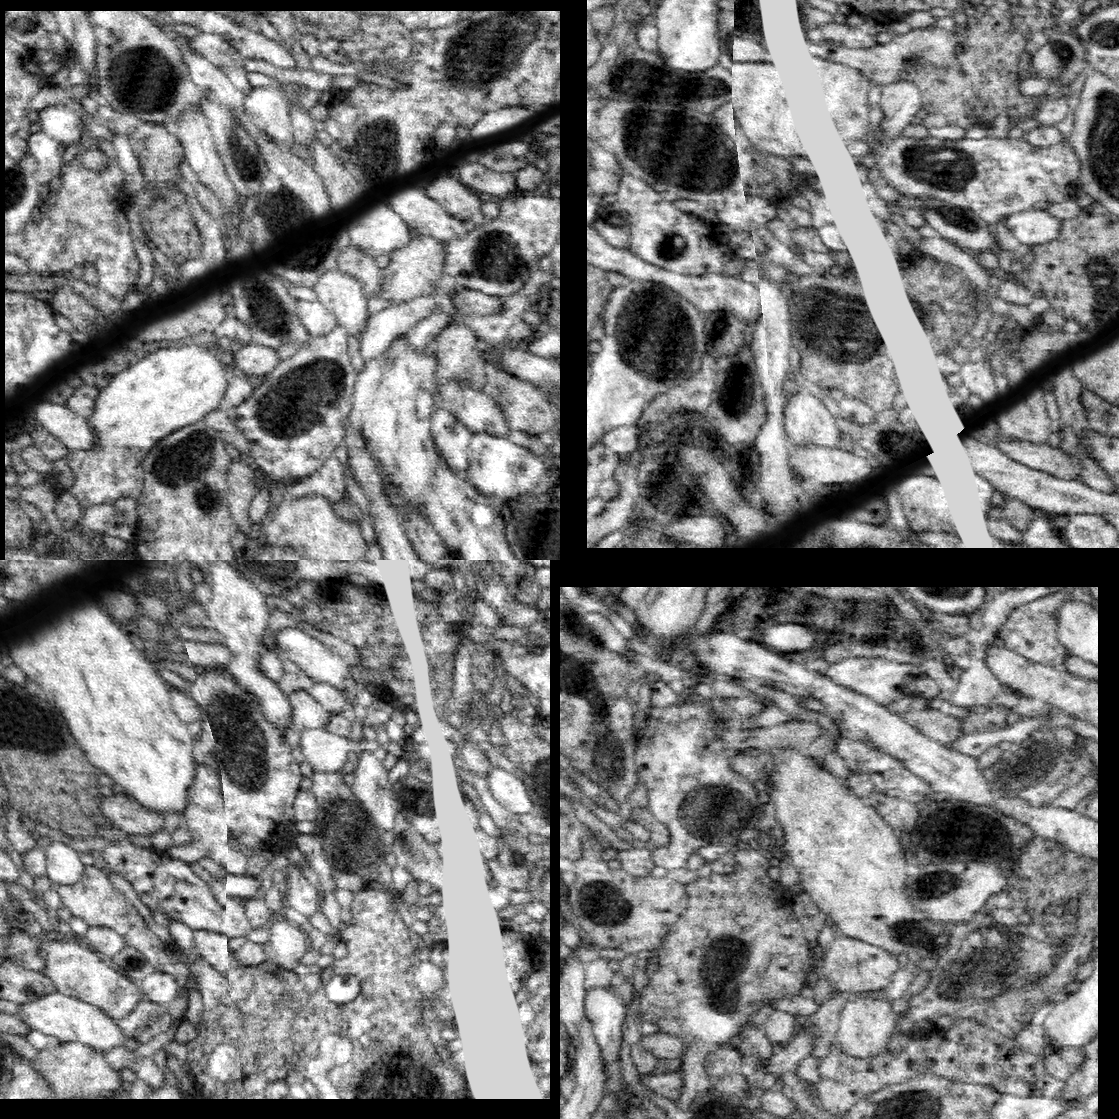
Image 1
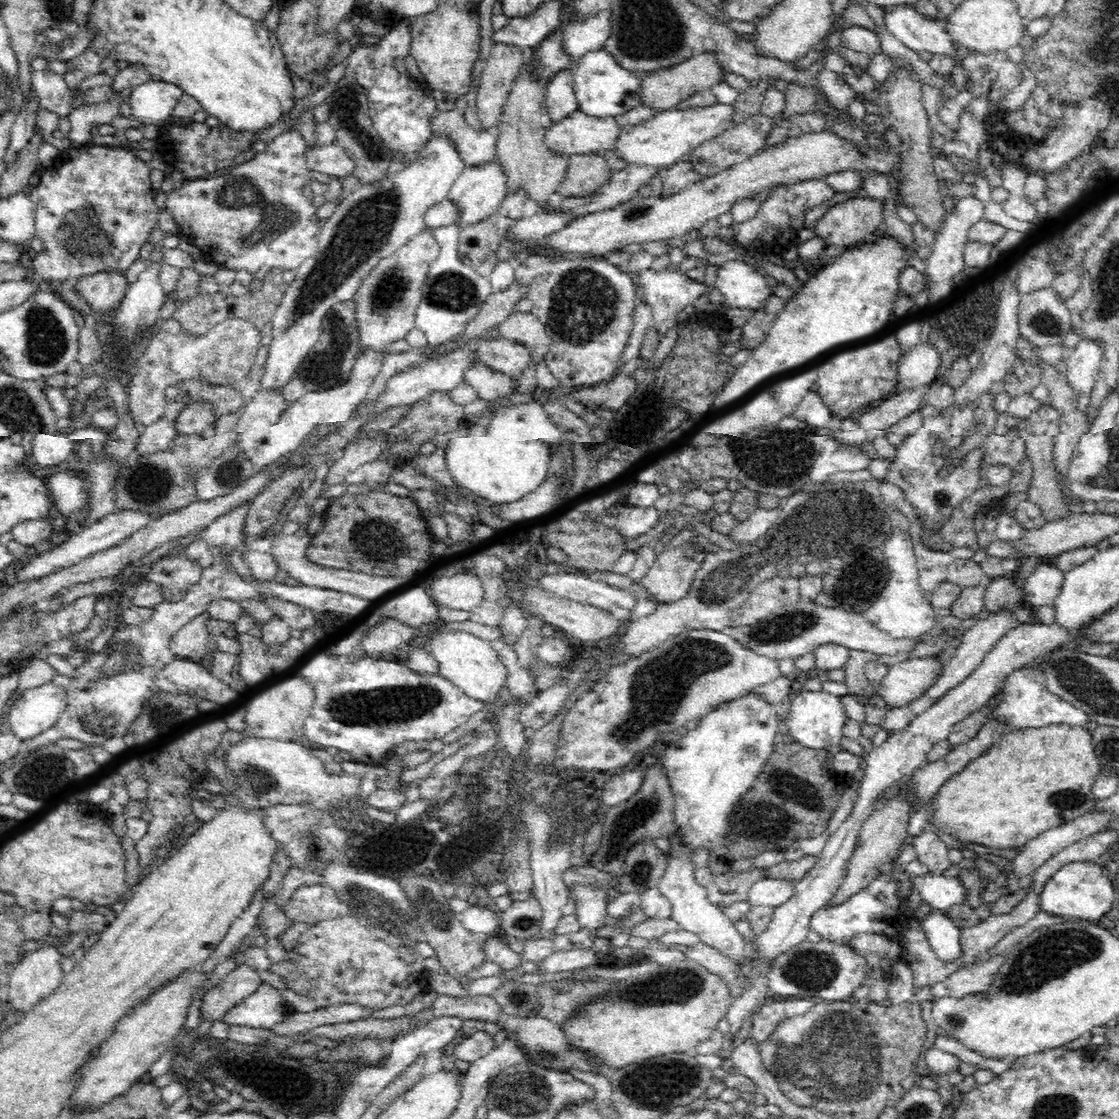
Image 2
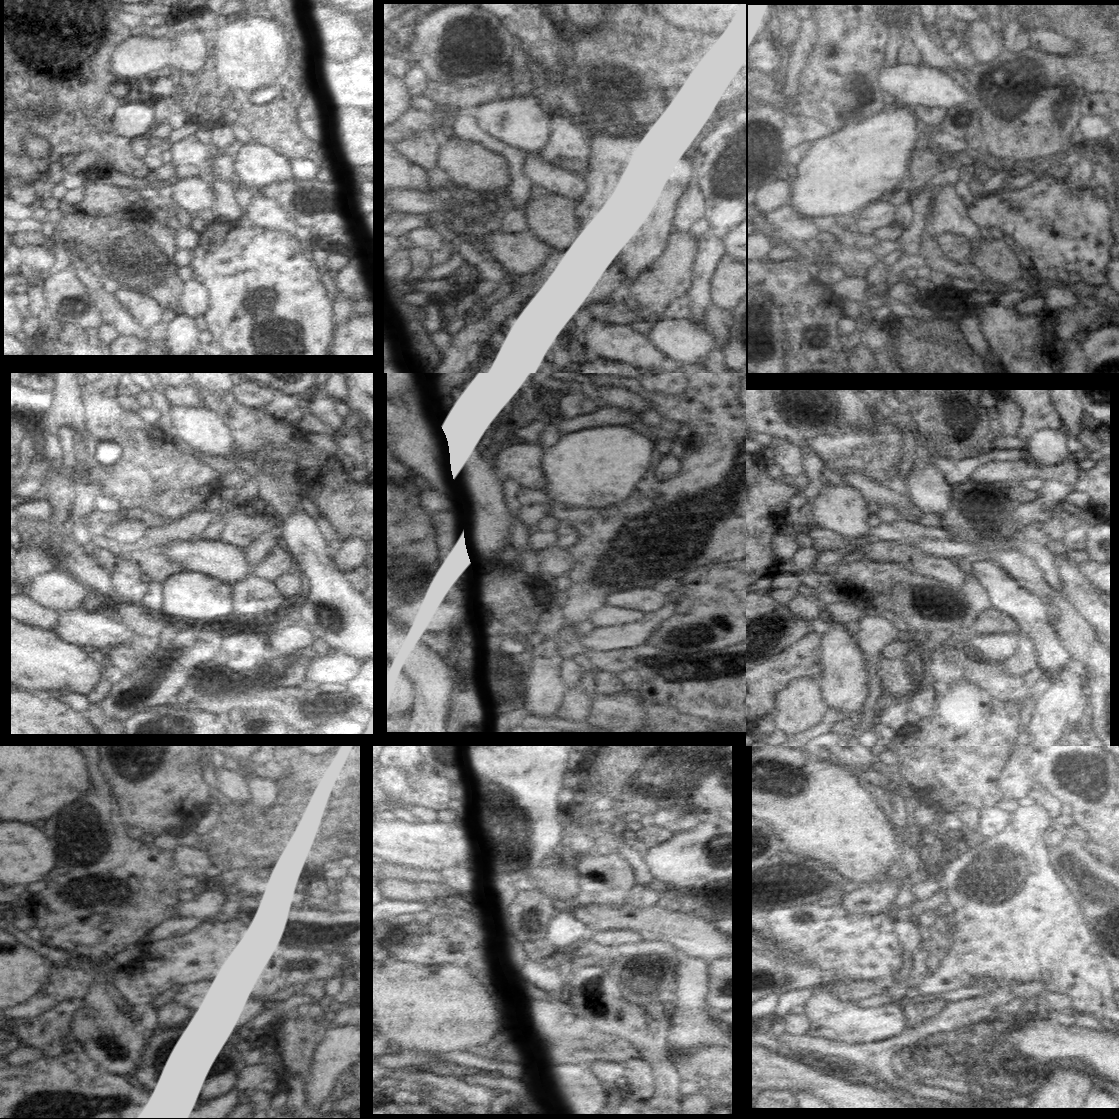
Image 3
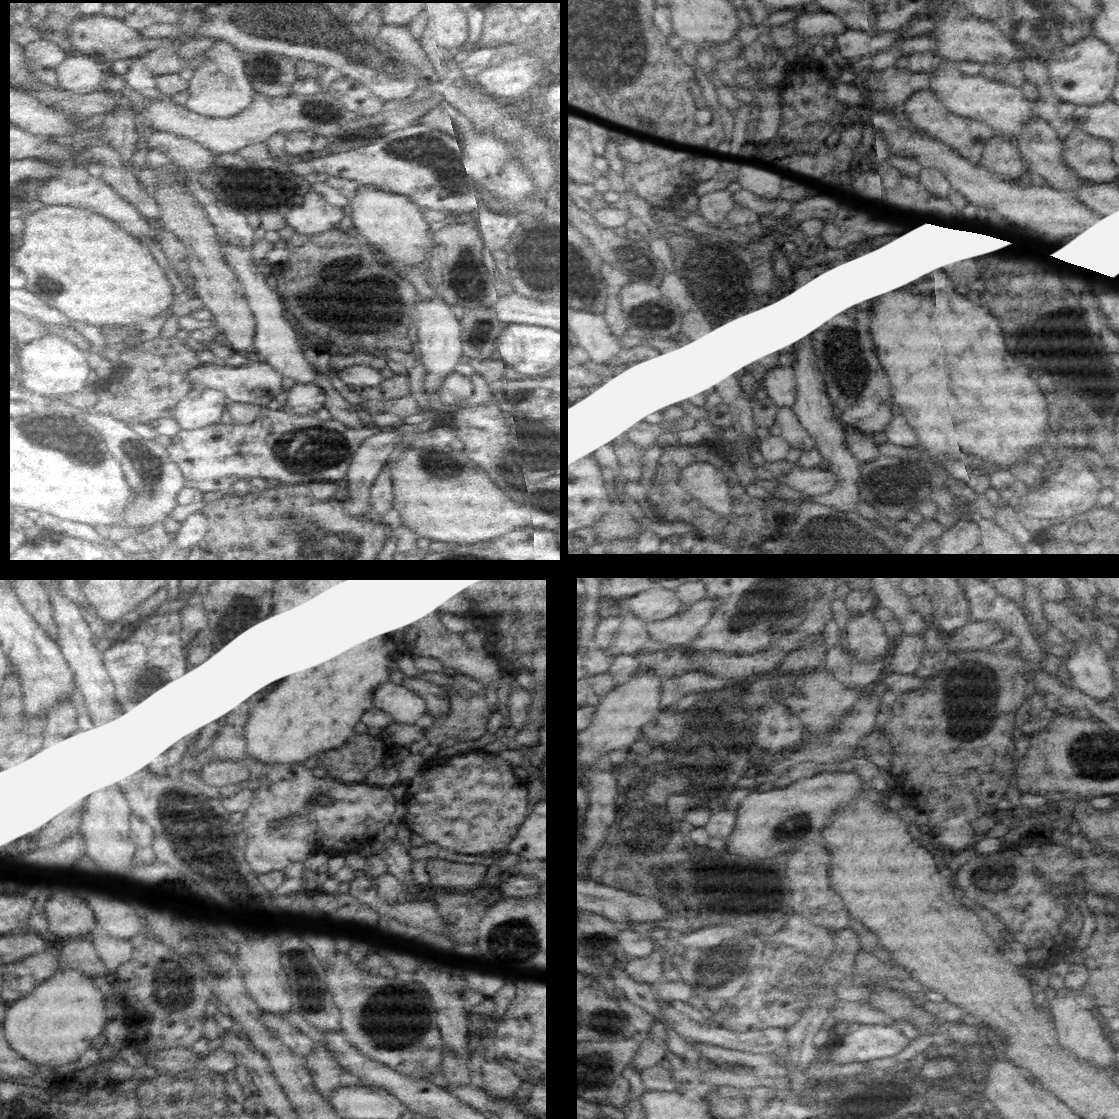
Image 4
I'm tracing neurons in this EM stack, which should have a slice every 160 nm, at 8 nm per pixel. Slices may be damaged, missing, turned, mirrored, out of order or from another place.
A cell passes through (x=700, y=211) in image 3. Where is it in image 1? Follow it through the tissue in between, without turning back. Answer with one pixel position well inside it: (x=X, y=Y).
(x=381, y=331)

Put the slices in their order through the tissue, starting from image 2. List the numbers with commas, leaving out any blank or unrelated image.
2, 4, 1, 3

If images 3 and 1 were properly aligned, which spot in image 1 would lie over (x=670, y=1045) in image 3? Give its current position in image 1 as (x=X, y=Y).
(x=1019, y=680)

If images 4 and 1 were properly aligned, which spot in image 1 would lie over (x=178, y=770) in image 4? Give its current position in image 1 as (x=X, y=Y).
(x=280, y=374)

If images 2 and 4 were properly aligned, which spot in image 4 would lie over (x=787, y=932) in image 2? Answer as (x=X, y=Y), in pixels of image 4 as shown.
(x=336, y=415)

